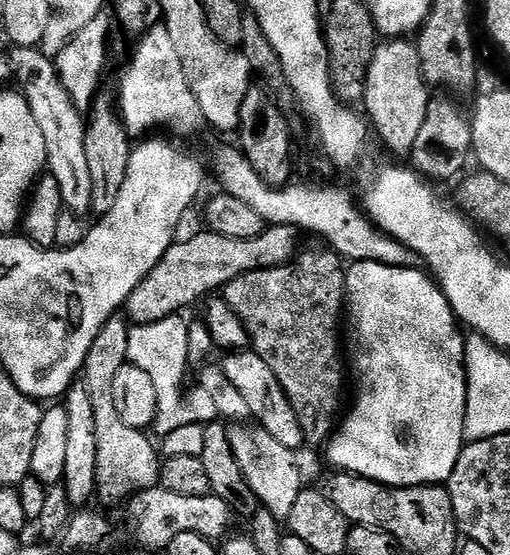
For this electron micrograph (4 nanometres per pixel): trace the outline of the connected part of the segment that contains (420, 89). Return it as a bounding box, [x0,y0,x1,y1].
[362,39,430,159]

